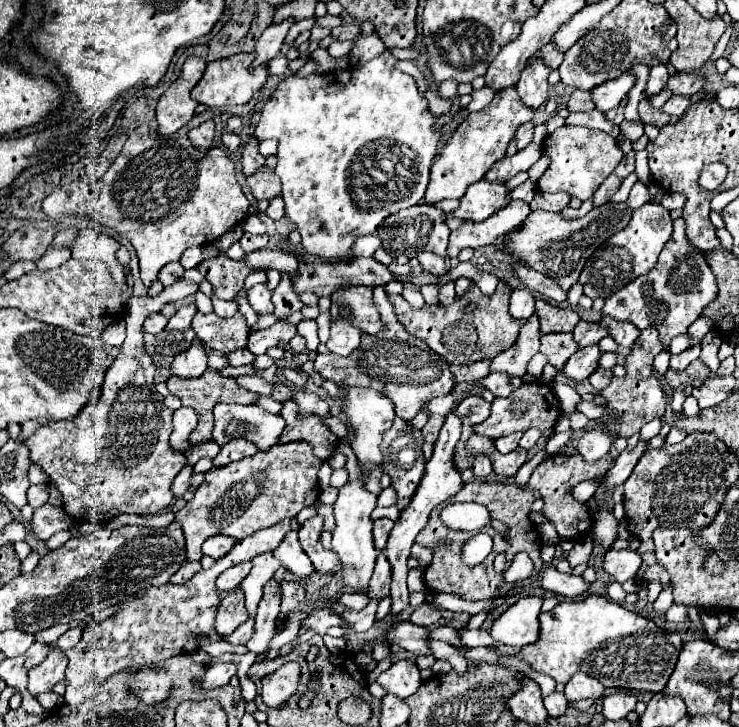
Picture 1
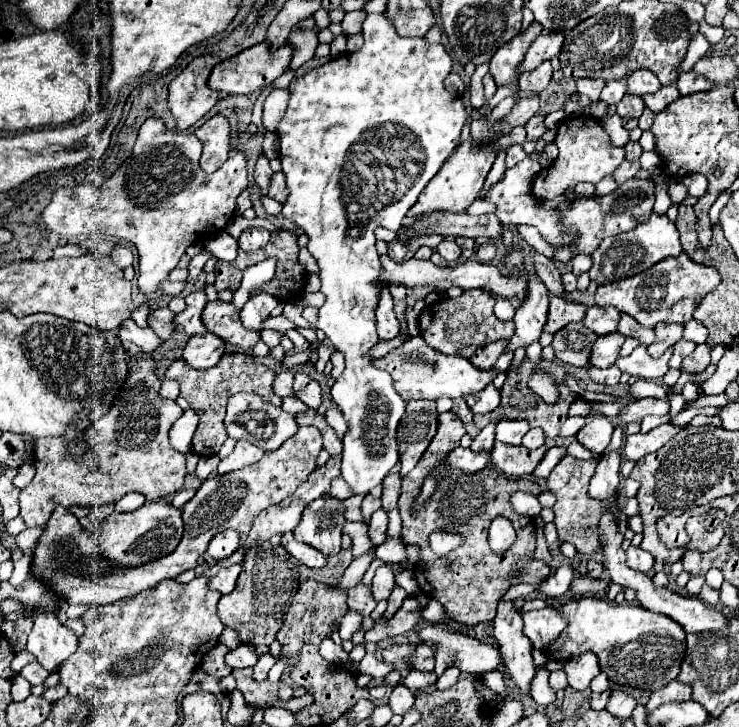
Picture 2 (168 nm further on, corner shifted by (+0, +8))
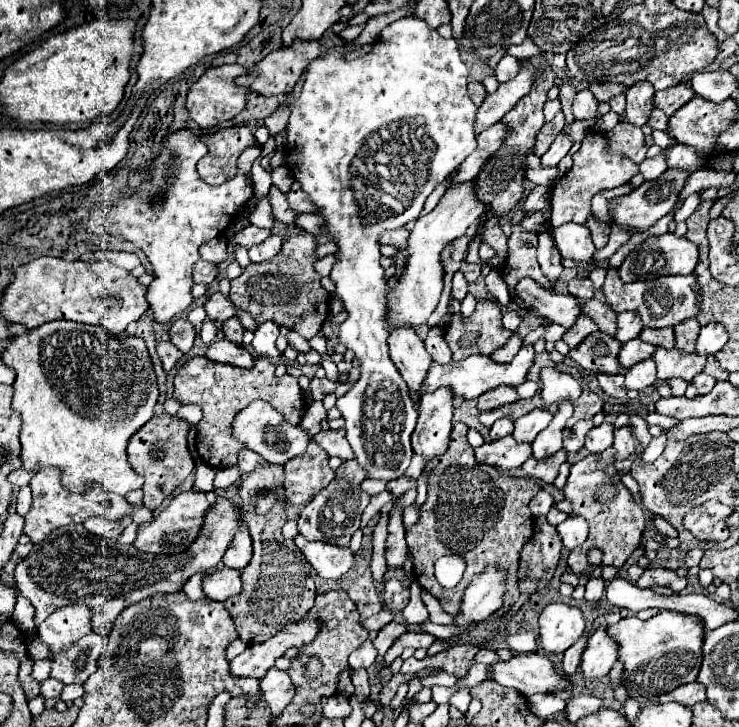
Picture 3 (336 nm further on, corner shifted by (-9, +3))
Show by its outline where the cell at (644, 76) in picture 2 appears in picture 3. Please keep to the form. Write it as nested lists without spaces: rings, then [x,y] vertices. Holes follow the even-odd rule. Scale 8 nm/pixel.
[[[638,82],[626,90],[626,122],[644,126],[654,106],[654,88],[650,82]]]

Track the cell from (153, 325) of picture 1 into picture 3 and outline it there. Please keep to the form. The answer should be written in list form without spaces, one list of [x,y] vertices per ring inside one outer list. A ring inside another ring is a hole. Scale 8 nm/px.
[[[186,318],[174,320],[174,324],[170,328],[170,342],[180,352],[188,352],[192,348],[192,344],[194,344],[194,338],[196,338],[196,330],[194,330],[194,326]]]

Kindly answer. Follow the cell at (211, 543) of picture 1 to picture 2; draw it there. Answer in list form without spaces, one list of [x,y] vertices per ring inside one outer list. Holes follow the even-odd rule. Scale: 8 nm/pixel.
[[[225,529],[221,533],[217,533],[211,543],[209,543],[209,549],[207,553],[213,557],[213,559],[225,559],[229,555],[233,555],[237,549],[241,547],[239,543],[239,533],[237,531],[231,531],[231,529]]]

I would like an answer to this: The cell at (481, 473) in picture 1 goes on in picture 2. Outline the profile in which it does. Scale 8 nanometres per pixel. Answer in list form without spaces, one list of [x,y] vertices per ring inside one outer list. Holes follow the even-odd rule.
[[[489,423],[489,425],[485,425],[485,427],[481,429],[481,433],[473,439],[471,449],[473,449],[475,453],[489,451],[489,449],[493,447],[493,443],[495,443],[495,423]]]

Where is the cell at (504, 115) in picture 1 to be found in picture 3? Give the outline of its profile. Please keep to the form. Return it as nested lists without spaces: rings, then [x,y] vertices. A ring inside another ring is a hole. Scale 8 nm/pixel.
[[[476,178],[464,184],[454,184],[454,188],[450,186],[446,194],[440,198],[440,202],[436,204],[436,208],[430,214],[424,214],[416,220],[410,232],[408,248],[406,248],[406,256],[408,256],[406,270],[398,278],[398,284],[390,290],[390,328],[392,326],[420,326],[434,312],[442,294],[442,286],[444,286],[442,284],[444,270],[440,264],[442,248],[448,242],[462,236],[466,228],[476,218],[480,218],[482,212],[486,210],[486,204],[478,200],[474,186],[476,186]]]

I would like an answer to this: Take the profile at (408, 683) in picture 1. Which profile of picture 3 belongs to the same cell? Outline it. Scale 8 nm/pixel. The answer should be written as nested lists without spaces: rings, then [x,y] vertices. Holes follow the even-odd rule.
[[[406,632],[406,634],[402,634],[390,646],[390,650],[386,652],[384,660],[386,660],[386,664],[392,664],[394,658],[398,658],[406,648],[424,648],[426,650],[432,642],[434,642],[434,636],[430,636],[430,634],[412,634],[412,632]]]

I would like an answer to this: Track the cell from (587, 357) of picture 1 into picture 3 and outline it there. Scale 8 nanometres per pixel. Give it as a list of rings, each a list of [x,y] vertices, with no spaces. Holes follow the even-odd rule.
[[[634,338],[634,340],[628,340],[622,344],[620,354],[618,354],[618,362],[620,362],[620,366],[630,368],[630,366],[650,358],[652,352],[654,352],[654,344],[646,344],[640,338]]]

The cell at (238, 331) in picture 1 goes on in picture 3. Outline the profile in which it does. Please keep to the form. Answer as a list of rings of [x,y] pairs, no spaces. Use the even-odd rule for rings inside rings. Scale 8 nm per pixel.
[[[234,316],[230,320],[226,320],[222,326],[220,326],[222,334],[226,340],[234,342],[234,344],[242,344],[242,332],[244,332],[244,326],[240,324],[240,320]]]

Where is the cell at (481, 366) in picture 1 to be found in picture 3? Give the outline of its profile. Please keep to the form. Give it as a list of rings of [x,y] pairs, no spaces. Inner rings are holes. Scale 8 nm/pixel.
[[[518,334],[510,336],[510,340],[502,348],[498,348],[498,352],[492,354],[492,360],[496,360],[498,364],[508,364],[518,354],[520,346],[522,346],[522,338]]]

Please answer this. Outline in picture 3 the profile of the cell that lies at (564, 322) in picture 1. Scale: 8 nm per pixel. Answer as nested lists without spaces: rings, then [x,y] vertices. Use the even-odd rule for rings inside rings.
[[[578,316],[578,320],[568,328],[568,332],[562,336],[562,340],[570,346],[576,348],[590,332],[596,332],[598,326],[594,324],[594,320],[590,320],[588,316]]]

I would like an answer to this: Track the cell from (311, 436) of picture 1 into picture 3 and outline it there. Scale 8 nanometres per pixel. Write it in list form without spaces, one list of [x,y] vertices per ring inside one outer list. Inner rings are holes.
[[[320,430],[312,440],[318,442],[330,456],[338,456],[342,460],[354,458],[354,452],[346,440],[346,430]]]

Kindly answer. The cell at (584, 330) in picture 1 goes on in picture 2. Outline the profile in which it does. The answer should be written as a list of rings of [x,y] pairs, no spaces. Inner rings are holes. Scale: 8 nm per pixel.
[[[595,305],[587,309],[587,317],[583,319],[583,323],[597,335],[605,335],[605,333],[617,331],[619,319],[621,319],[621,311],[617,311],[617,307],[597,307]]]

